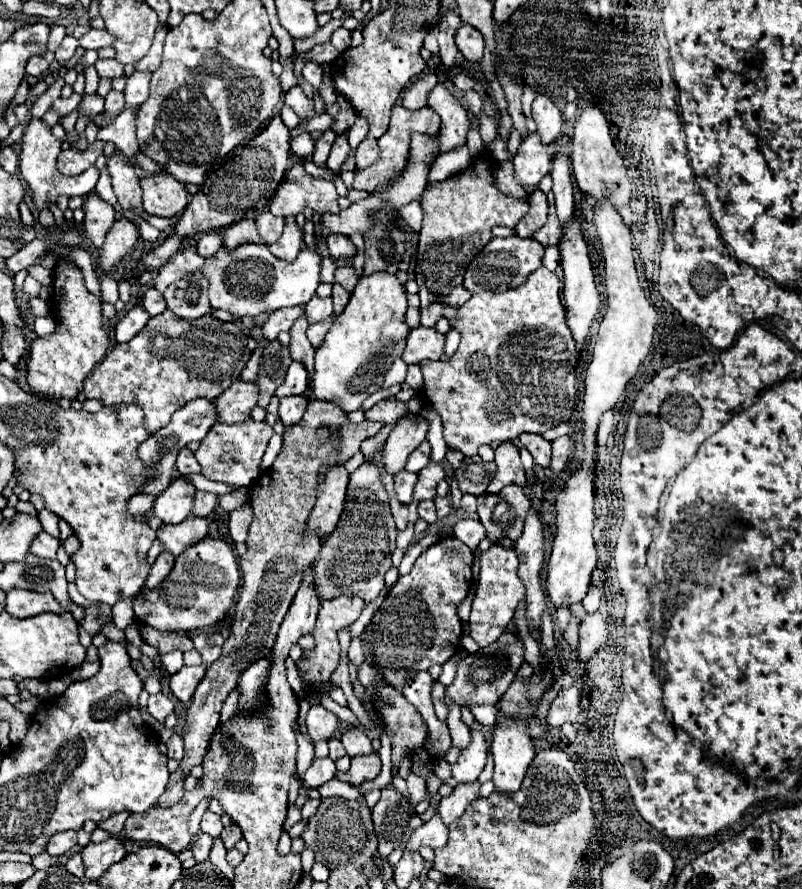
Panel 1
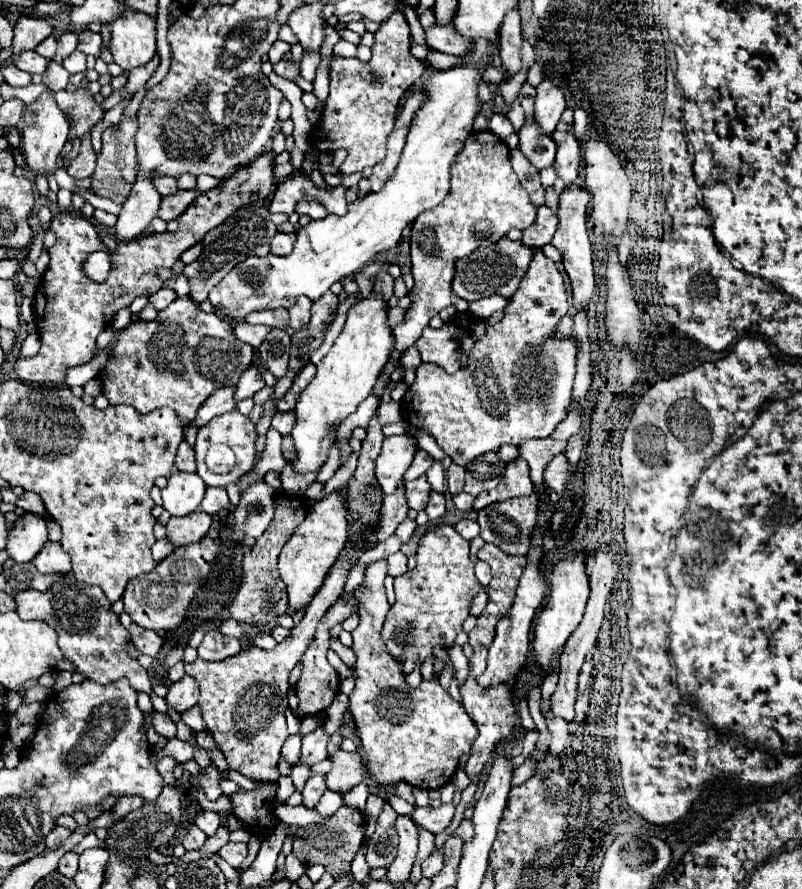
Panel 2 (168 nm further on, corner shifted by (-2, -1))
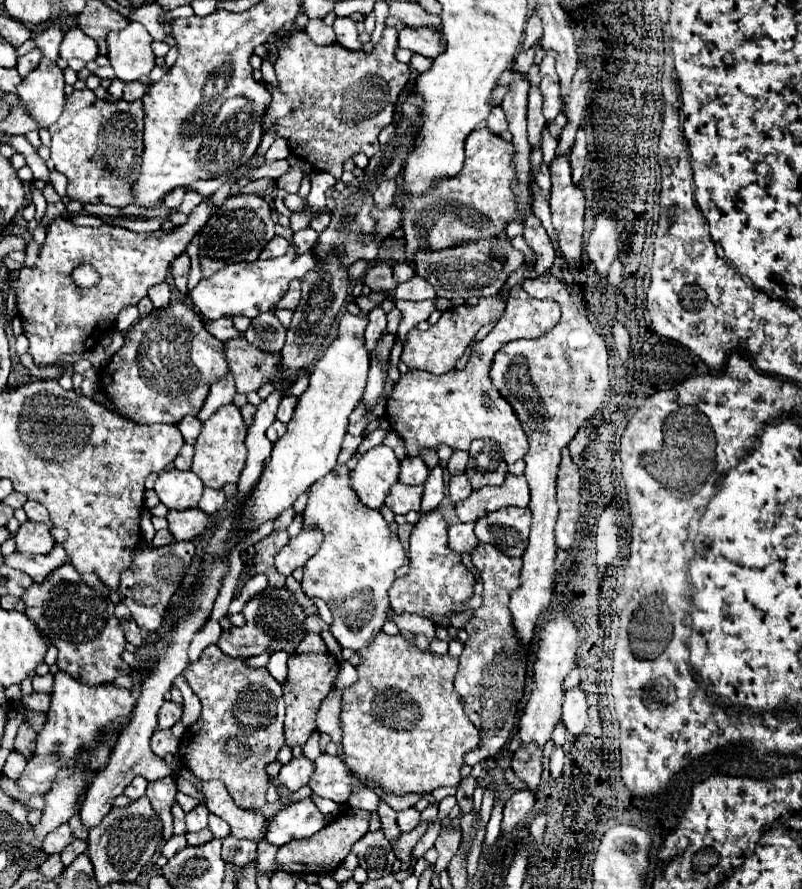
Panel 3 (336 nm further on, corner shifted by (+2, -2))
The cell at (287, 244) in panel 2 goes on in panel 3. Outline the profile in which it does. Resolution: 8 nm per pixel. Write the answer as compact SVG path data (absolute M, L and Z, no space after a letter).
M275 236L275 238L273 238L273 240L263 248L263 252L259 254L259 258L263 258L263 260L277 258L277 256L281 256L281 254L285 254L285 252L287 252L287 246L289 246L289 242L287 242L285 238Z

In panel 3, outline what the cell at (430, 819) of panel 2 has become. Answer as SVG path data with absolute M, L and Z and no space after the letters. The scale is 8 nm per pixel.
M407 808L397 814L397 824L403 832L411 832L419 822L421 822L421 812L415 808Z

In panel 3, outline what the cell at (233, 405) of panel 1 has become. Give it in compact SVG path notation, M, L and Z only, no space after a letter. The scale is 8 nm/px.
M243 336L233 338L233 342L225 342L225 352L239 394L249 394L259 390L265 382L271 382L281 360L279 354L265 354L263 350L257 350Z

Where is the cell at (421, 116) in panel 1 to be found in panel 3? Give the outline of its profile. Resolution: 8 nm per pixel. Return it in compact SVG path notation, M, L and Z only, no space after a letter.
M389 178L389 180L383 180L383 182L377 186L373 198L375 198L375 202L377 202L379 206L385 206L385 202L391 202L391 200L393 200L393 194L395 194L395 192L397 192L397 184L395 184L393 178Z

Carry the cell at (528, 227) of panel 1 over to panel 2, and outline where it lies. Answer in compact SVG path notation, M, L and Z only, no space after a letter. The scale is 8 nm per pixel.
M543 205L537 209L535 223L523 231L521 241L533 249L543 249L545 245L551 243L555 229L557 229L557 215L547 205Z

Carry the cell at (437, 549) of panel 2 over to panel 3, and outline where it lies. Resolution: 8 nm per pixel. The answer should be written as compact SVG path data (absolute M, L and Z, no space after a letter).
M433 510L429 514L421 514L419 522L411 532L411 550L409 550L409 572L403 578L397 578L389 588L391 606L397 614L419 614L425 618L433 618L435 626L451 628L451 616L459 614L457 608L473 598L475 576L461 562L461 554L449 548L447 542L447 524L443 516Z

